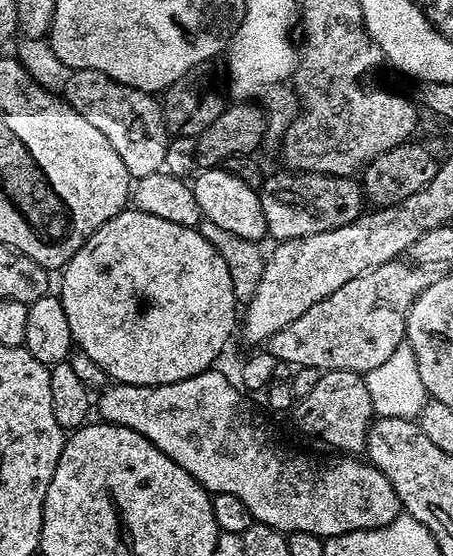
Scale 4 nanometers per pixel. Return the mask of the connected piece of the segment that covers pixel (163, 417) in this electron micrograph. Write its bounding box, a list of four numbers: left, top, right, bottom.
[96,367,402,539]

